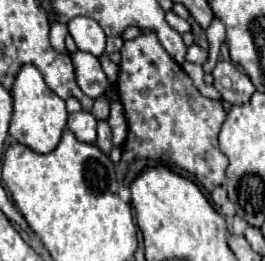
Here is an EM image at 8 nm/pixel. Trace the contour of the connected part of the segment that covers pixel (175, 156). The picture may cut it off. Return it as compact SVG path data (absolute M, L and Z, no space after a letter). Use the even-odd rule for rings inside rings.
M153 32L141 34L135 40L127 40L121 50L119 78L117 78L119 100L125 110L129 134L123 144L123 158L117 166L117 176L125 178L135 158L163 162L177 166L193 176L207 190L213 192L225 184L227 156L219 150L217 134L225 120L225 110L219 102L205 98L183 74L179 64L167 54ZM177 80L185 80L187 86L175 86Z

